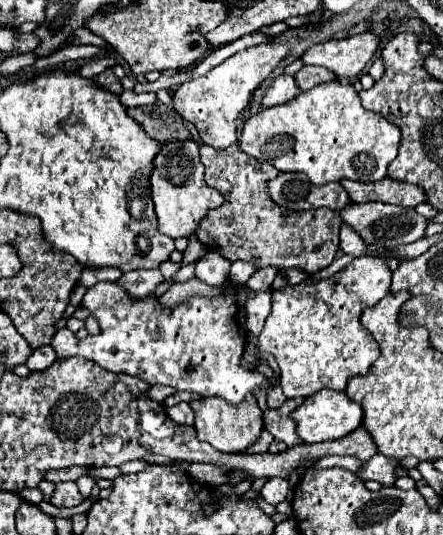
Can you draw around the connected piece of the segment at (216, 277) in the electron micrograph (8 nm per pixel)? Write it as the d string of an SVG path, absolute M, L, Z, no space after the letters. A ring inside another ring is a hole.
M209 252L205 258L201 258L201 262L197 262L195 276L209 286L219 286L227 282L229 268L231 268L231 262L227 258L223 258L217 252Z

